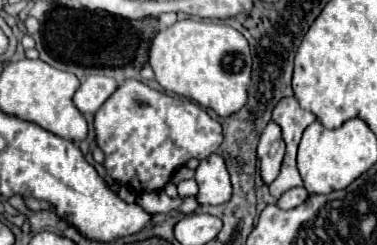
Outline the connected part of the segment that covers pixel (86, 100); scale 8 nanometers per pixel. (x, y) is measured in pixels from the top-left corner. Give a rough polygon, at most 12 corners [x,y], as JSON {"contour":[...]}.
{"contour":[[94,75],[82,81],[74,105],[96,113],[118,89],[110,77]]}

